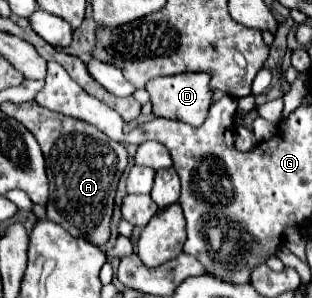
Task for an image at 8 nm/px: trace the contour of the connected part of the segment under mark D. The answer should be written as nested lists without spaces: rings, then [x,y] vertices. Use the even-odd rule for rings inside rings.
[[[184,72],[184,74],[174,74],[174,76],[152,78],[146,84],[146,90],[150,92],[150,102],[152,102],[154,114],[162,116],[162,118],[182,120],[192,126],[200,126],[206,120],[208,108],[212,104],[214,90],[210,88],[210,78],[212,76],[204,74],[204,72]]]

